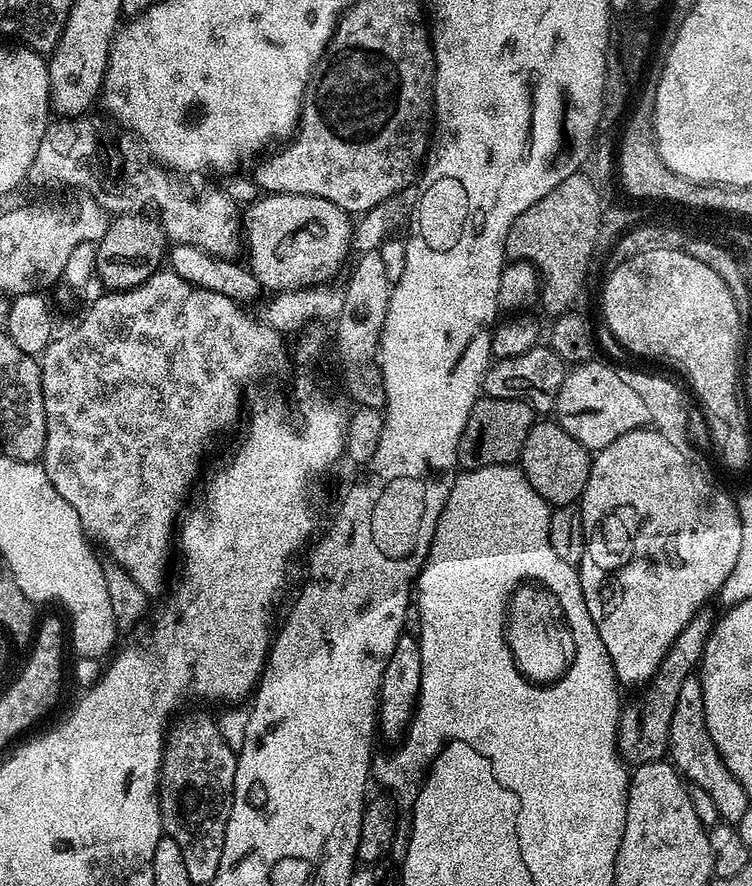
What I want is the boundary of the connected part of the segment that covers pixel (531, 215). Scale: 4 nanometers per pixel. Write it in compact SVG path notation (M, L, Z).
M576 172L558 182L546 198L534 202L530 210L522 210L506 234L504 250L509 261L526 260L536 265L540 274L539 303L551 314L567 312L580 296L586 283L588 259L599 236L600 192L591 175Z

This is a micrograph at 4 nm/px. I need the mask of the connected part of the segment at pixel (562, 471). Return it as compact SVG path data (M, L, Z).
M548 418L541 420L544 420L541 424L540 421L533 423L526 442L522 442L518 467L549 506L576 504L590 478L592 456L589 449L583 448L558 422L551 424Z

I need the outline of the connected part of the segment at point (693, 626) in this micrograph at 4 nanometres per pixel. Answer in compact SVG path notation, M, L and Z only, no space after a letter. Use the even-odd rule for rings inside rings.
M705 606L694 614L694 618L688 623L686 630L682 630L682 634L678 634L678 638L666 654L666 658L662 658L655 676L643 689L643 692L645 691L644 697L641 700L634 701L629 708L627 705L621 711L620 727L616 733L616 749L620 752L620 759L625 764L635 766L665 759L668 743L670 742L670 718L674 718L674 706L678 703L678 690L682 690L682 682L686 682L686 678L697 671L700 659L704 656L704 644L708 641L710 633L712 633L712 625L718 619L717 613L712 613L710 609L711 607Z

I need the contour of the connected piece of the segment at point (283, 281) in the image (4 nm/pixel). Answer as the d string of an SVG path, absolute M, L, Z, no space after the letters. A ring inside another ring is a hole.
M302 194L261 195L242 212L242 240L246 245L246 252L248 248L246 267L261 287L272 294L327 284L333 279L331 276L339 274L344 259L353 247L353 225L353 217L334 206L334 202L326 202L326 198Z

